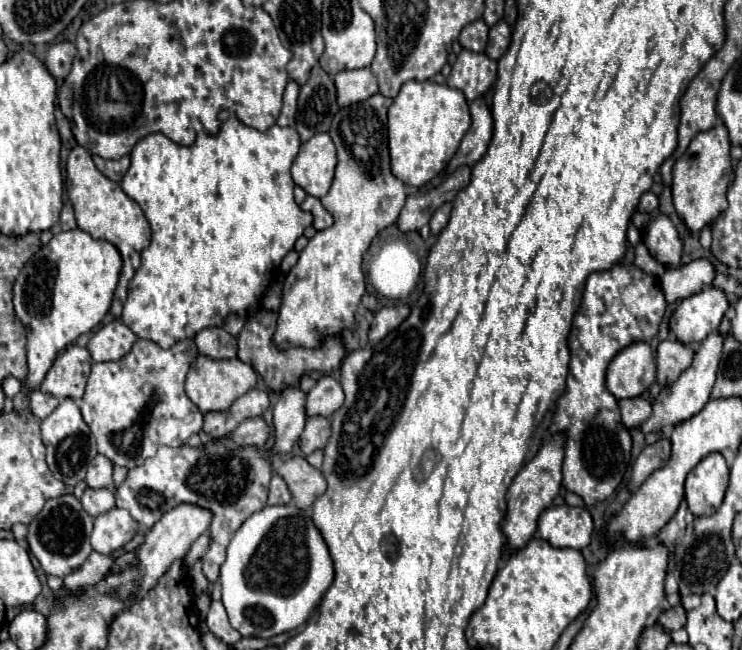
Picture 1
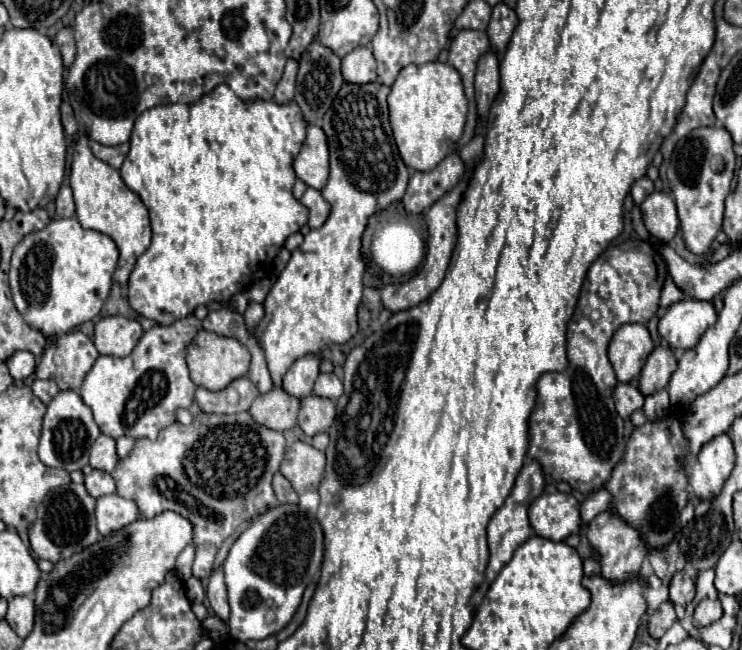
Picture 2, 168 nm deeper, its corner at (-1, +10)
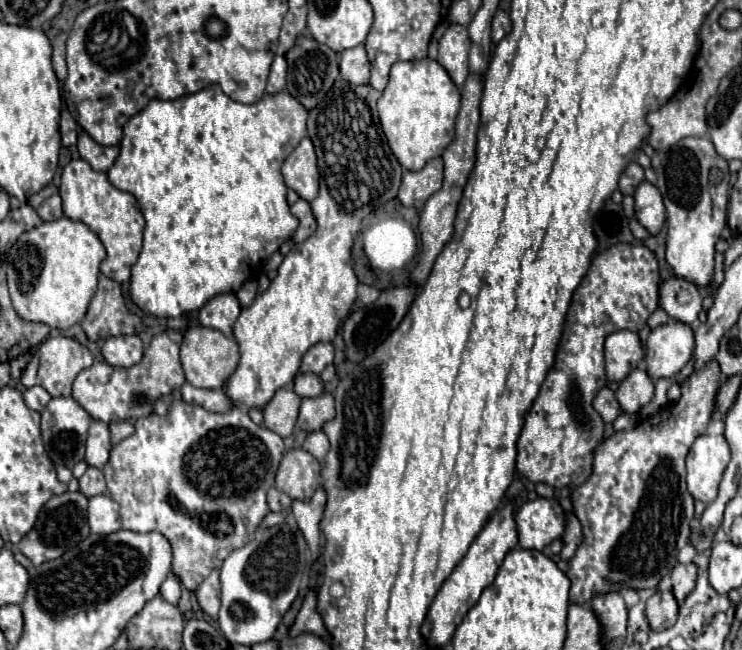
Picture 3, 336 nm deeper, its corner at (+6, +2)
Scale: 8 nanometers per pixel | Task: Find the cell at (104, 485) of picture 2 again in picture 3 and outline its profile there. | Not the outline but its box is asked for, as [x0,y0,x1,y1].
[79,467,107,497]

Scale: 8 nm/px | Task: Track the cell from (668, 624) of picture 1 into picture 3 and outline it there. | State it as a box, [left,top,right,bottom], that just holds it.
[671,563,697,605]

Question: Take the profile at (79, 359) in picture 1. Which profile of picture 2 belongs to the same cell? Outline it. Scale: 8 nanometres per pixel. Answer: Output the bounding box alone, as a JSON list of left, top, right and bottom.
[34,331,100,391]

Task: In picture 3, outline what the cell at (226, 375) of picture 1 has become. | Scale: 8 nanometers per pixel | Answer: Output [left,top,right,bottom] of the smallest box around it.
[181,325,239,389]

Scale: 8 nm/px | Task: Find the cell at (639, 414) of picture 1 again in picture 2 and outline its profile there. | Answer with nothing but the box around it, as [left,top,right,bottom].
[614,383,644,417]

